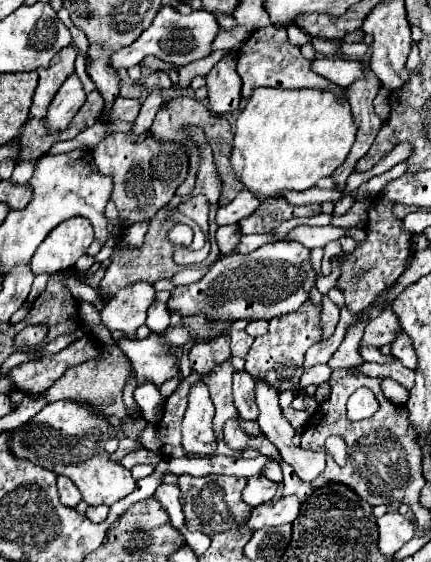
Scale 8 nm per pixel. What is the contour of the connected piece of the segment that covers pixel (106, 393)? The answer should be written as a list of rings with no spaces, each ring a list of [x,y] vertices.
[[[109,344],[107,350],[101,350],[99,360],[87,360],[83,364],[77,364],[73,368],[67,368],[67,372],[45,392],[47,402],[57,402],[57,400],[77,400],[81,404],[87,404],[95,408],[101,414],[117,416],[124,424],[124,433],[128,438],[139,439],[144,429],[149,423],[143,418],[131,419],[126,414],[126,408],[122,399],[123,386],[125,380],[131,374],[129,368],[129,358],[119,350],[117,344]]]

